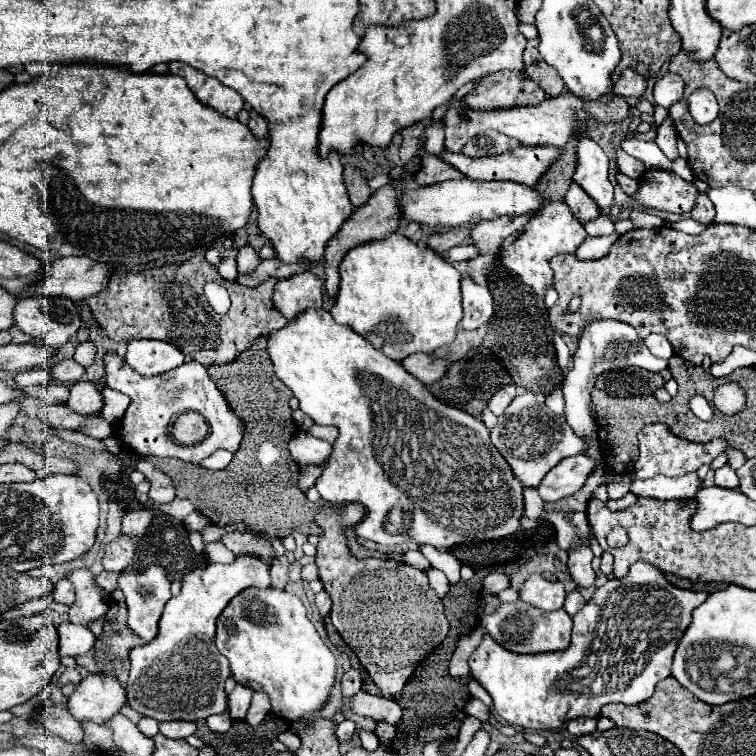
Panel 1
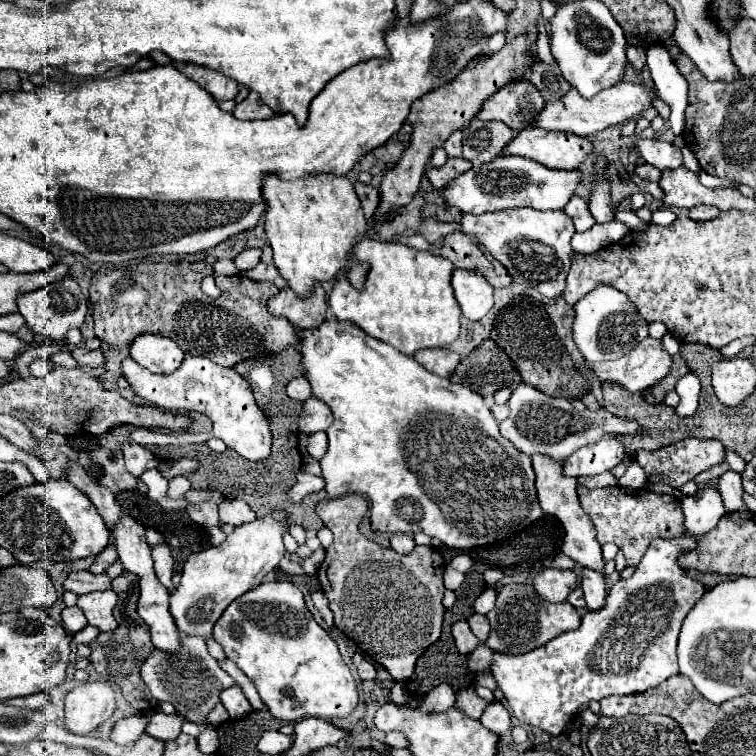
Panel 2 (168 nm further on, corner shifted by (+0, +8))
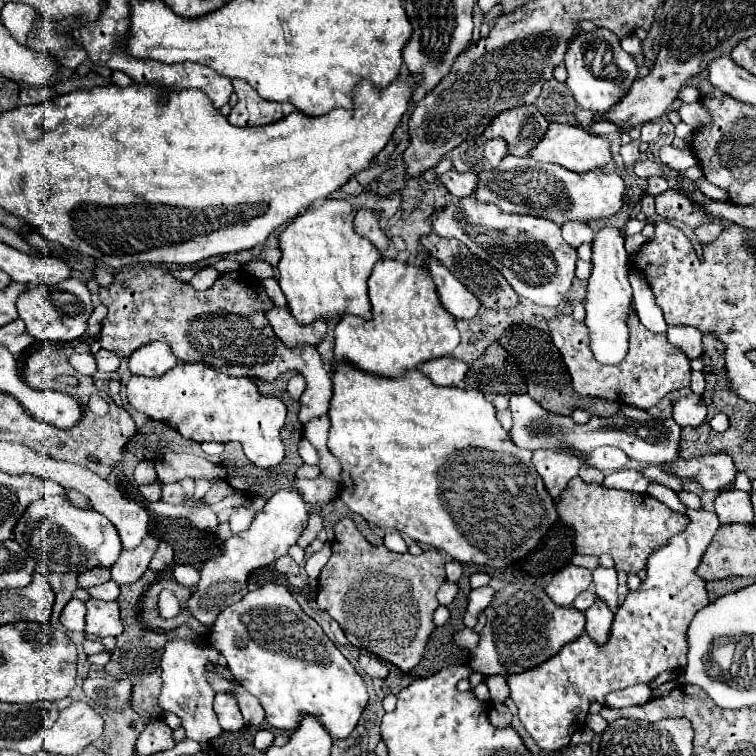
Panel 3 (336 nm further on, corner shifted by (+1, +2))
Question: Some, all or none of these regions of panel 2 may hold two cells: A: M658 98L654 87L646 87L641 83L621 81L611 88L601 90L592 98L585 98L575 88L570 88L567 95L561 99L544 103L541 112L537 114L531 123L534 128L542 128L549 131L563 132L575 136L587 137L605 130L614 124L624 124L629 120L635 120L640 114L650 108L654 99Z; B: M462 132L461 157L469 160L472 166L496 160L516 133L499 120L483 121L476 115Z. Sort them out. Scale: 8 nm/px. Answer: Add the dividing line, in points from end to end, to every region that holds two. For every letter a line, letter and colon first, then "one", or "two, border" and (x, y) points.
A: one
B: one

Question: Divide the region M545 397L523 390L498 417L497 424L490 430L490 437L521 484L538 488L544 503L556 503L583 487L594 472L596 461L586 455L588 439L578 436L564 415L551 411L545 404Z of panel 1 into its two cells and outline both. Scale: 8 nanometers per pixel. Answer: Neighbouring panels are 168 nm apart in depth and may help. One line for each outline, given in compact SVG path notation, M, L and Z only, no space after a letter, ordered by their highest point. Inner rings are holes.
M524 391L510 402L503 415L498 417L497 424L490 430L493 446L513 470L516 478L524 487L538 488L539 484L552 471L554 466L569 456L586 453L589 441L576 434L564 415L557 414L545 404L544 394Z
M586 453L569 456L547 472L538 486L544 503L556 503L566 496L575 494L583 487L588 476L594 472L596 461Z

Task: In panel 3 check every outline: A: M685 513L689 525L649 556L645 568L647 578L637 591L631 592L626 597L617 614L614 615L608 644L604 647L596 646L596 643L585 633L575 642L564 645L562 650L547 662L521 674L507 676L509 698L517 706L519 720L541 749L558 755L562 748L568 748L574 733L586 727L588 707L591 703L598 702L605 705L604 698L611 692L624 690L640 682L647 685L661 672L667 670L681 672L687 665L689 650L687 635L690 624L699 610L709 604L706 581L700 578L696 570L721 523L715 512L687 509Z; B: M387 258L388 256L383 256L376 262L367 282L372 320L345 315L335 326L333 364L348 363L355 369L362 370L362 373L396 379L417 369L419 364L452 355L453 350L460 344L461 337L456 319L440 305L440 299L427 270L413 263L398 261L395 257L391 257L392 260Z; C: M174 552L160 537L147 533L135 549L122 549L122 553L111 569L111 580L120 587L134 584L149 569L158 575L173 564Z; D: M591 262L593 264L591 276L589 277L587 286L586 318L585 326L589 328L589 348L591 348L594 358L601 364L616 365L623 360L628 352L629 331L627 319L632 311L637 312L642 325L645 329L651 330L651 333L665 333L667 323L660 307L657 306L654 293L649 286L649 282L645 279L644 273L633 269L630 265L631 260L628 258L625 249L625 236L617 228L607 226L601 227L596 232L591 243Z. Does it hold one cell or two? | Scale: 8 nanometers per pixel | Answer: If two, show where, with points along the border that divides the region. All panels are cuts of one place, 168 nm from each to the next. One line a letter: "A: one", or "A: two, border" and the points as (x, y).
A: one
B: one
C: two, border (161, 541), (148, 562), (149, 568)
D: two, border (631, 267), (627, 272), (627, 280), (631, 287), (633, 310)

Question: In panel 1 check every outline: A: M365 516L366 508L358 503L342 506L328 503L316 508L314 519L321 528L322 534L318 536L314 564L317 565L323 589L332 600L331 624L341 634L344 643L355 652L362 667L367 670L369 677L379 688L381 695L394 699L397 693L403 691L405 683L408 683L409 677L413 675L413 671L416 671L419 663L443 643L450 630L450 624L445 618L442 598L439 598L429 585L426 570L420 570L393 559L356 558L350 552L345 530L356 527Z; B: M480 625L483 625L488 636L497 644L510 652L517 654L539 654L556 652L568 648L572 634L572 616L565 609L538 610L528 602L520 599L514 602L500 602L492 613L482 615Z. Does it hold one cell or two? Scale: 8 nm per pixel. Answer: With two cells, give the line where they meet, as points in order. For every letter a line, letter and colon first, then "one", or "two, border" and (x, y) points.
A: one
B: one

